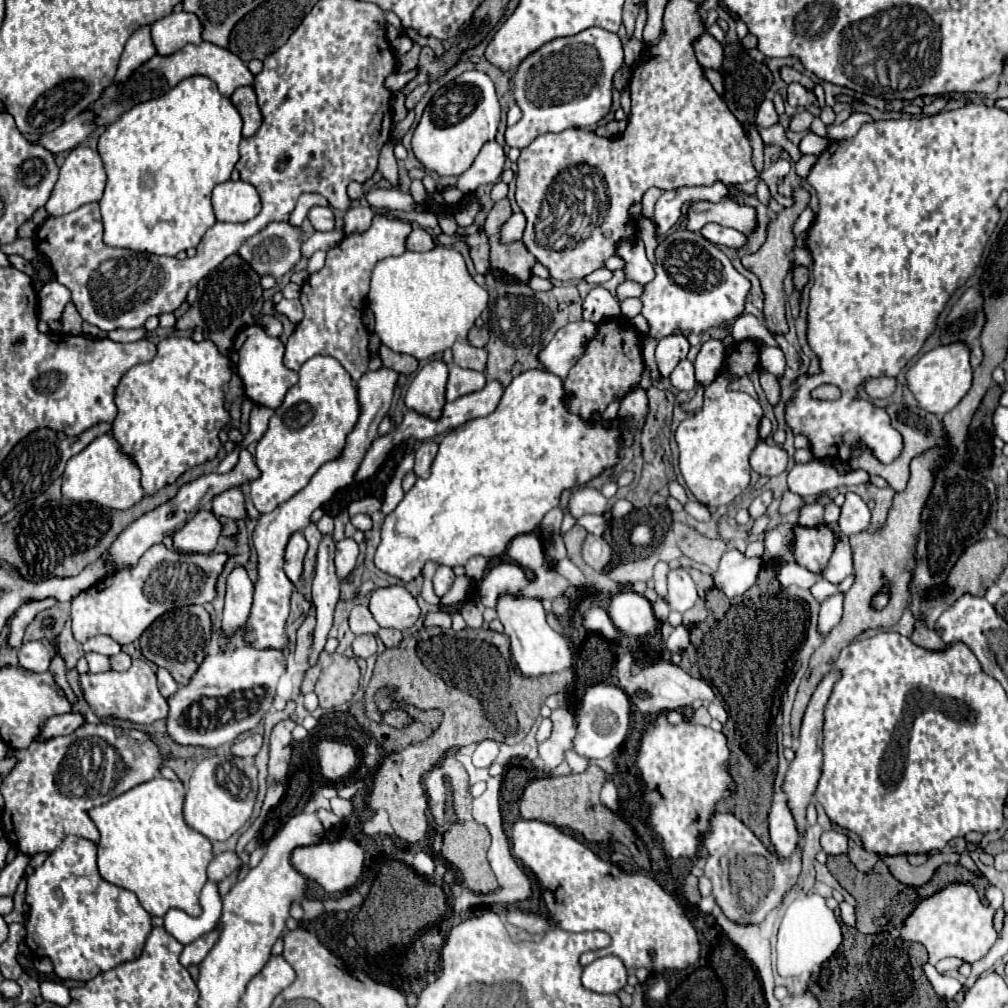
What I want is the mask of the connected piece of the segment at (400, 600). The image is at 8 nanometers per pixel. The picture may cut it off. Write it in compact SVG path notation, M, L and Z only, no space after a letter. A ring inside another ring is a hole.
M404 585L372 591L370 611L380 627L394 627L400 631L414 627L420 617L420 607Z

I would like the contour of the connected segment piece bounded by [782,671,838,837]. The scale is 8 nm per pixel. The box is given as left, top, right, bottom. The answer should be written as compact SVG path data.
M830 671L822 681L820 685L816 687L810 703L808 703L808 709L804 713L804 719L802 719L802 729L800 729L800 747L796 749L796 757L794 761L790 761L790 767L788 767L788 773L784 777L784 783L782 783L782 789L784 793L788 795L788 807L796 819L796 827L798 827L798 833L800 837L804 835L806 831L806 807L808 803L812 801L812 795L816 791L816 783L820 779L820 769L822 769L822 723L824 723L824 707L828 703L828 697L832 693L832 687L838 679L838 673L836 671Z

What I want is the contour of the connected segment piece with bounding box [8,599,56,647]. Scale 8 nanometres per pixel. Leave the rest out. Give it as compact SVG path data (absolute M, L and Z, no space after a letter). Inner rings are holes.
M44 599L44 601L32 601L32 603L26 603L18 609L18 613L12 617L12 635L8 639L8 647L20 647L22 645L22 635L24 635L24 629L26 625L34 619L34 615L42 609L48 609L56 603L56 599Z

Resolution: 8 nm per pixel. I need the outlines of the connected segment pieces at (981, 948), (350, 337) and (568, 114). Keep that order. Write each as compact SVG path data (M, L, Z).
M948 885L936 895L922 899L916 905L914 913L906 919L904 927L898 931L898 935L904 941L922 943L928 951L932 965L936 965L944 957L960 957L968 963L974 963L976 959L984 957L998 939L998 933L992 925L992 915L1002 906L1003 894L1000 889L991 885L985 895L989 901L988 907L980 903L980 897L972 885Z
M374 215L372 225L364 233L350 233L328 251L324 267L312 273L302 285L300 301L304 307L304 319L296 325L286 343L284 365L288 369L298 371L308 359L330 355L342 363L352 381L358 381L368 373L368 329L362 323L362 311L366 309L370 275L376 261L382 261L388 255L402 255L406 251L406 237L410 231L410 223Z
M592 27L572 37L558 37L530 53L514 71L510 91L522 109L522 119L506 129L508 147L524 149L542 133L588 127L612 109L612 77L624 65L622 43L614 33Z

